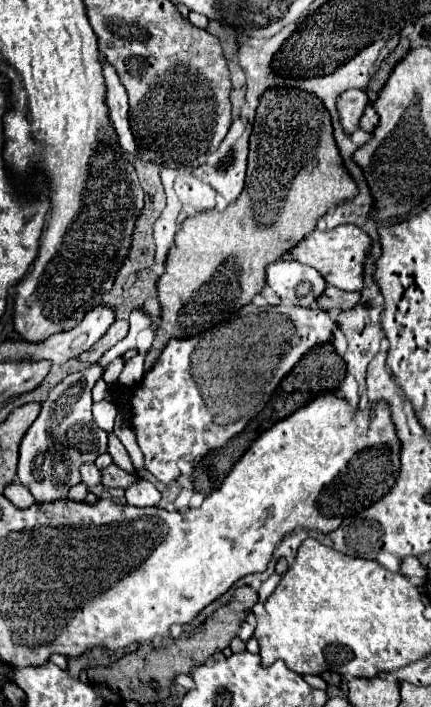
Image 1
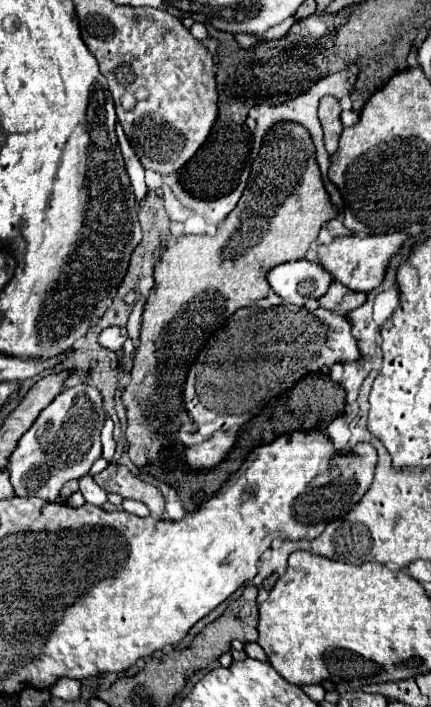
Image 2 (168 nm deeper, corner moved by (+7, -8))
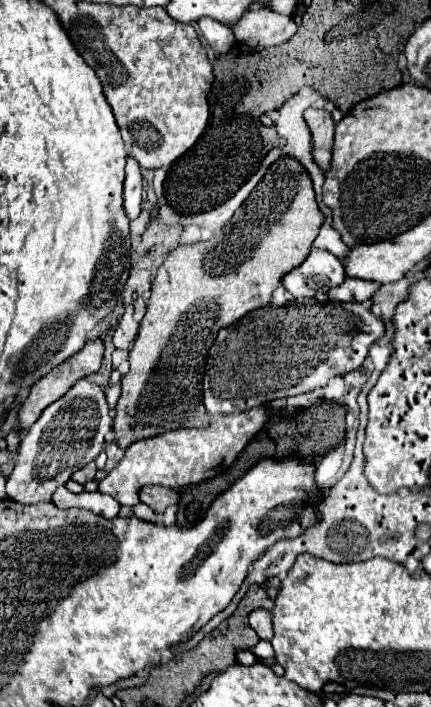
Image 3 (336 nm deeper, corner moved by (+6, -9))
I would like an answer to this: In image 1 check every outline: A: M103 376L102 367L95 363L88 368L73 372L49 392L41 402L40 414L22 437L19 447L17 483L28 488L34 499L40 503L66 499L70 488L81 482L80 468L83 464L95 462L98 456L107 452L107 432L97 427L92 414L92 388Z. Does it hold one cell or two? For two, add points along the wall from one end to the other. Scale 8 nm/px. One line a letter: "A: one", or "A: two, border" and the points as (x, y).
A: one

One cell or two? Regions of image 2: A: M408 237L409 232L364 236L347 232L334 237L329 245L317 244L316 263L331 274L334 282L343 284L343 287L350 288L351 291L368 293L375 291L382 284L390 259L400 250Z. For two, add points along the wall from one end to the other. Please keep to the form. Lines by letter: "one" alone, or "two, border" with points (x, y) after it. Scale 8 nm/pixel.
A: one

